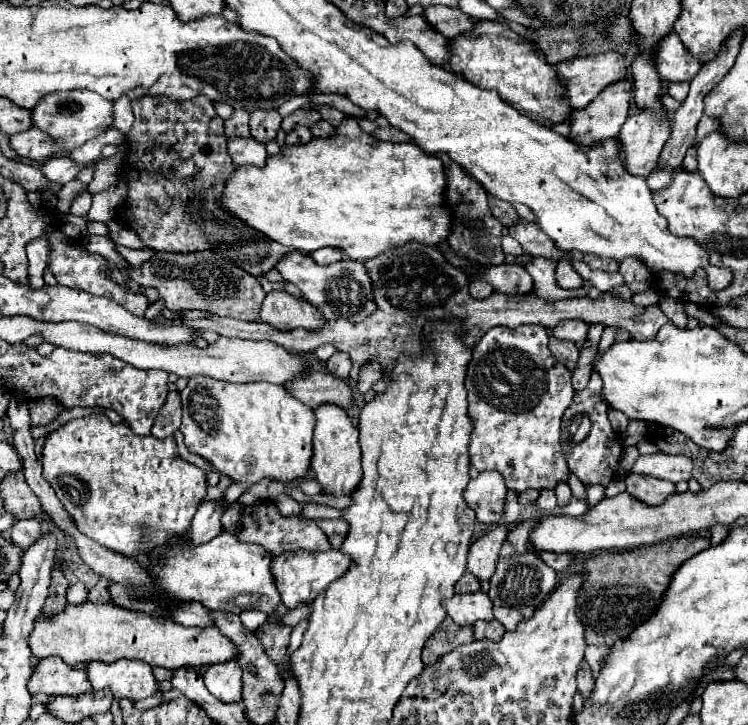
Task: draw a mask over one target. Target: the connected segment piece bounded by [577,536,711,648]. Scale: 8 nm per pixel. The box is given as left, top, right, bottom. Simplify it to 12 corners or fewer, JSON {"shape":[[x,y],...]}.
{"shape":[[707,536],[601,552],[585,562],[579,618],[611,648],[653,616]]}

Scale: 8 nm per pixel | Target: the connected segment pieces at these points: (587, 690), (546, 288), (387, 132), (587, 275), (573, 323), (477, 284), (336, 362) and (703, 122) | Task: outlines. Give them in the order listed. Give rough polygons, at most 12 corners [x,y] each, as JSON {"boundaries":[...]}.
{"boundaries":[[[581,664],[577,684],[583,698],[593,692],[593,672]],[[531,258],[525,270],[535,280],[533,294],[547,300],[585,298],[557,286],[557,260]],[[393,126],[377,128],[375,136],[387,142],[409,142],[405,132]],[[573,260],[575,272],[589,280],[599,292],[623,286],[619,272],[591,270],[585,262]],[[563,320],[551,332],[555,338],[573,340],[587,340],[589,324]],[[471,280],[469,292],[475,298],[487,298],[493,288],[481,280]],[[345,352],[327,360],[329,374],[347,380],[351,360]],[[703,114],[696,127],[696,138],[702,140],[719,128],[717,117]]]}

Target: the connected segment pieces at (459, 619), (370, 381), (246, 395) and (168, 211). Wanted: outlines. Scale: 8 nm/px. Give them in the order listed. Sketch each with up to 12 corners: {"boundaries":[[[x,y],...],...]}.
{"boundaries":[[[485,592],[455,594],[443,602],[457,626],[493,620]],[[377,362],[361,366],[361,378],[355,384],[357,394],[365,394],[383,378]],[[189,378],[189,452],[233,484],[193,544],[263,478],[311,474],[315,414],[277,384]],[[205,96],[133,102],[123,210],[151,250],[253,276],[289,248],[215,204],[235,164]]]}

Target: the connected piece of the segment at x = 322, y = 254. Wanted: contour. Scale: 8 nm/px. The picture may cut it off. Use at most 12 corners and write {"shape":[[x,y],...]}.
{"shape":[[321,248],[311,258],[317,264],[333,264],[343,260],[343,252],[337,248]]}

